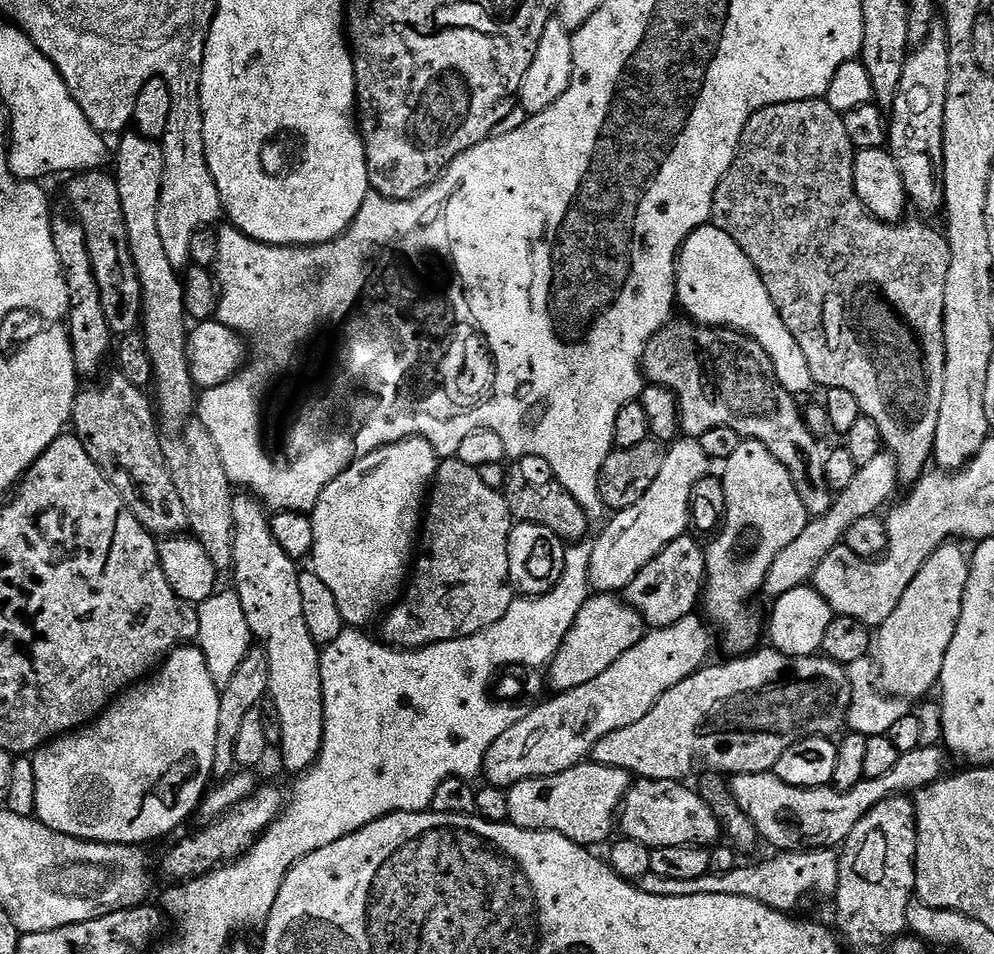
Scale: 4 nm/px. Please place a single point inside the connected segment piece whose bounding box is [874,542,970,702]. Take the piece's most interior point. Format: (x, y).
(912, 642)

